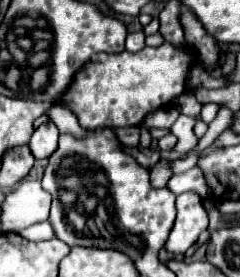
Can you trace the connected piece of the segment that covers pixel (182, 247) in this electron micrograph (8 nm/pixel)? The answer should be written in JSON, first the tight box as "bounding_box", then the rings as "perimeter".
{"bounding_box":[165,192,207,254],"perimeter":[[[185,192],[177,196],[177,220],[165,242],[169,254],[185,254],[207,228],[207,212],[201,204],[199,194]]]}

